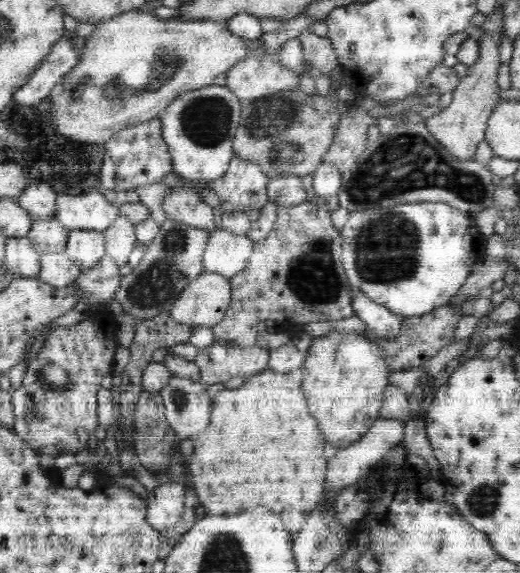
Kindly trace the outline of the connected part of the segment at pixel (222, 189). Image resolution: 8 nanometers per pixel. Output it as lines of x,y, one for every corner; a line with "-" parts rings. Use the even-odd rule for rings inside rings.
239,156
231,159
225,176
209,182
223,205
243,213
260,211
268,204
269,176
254,162

